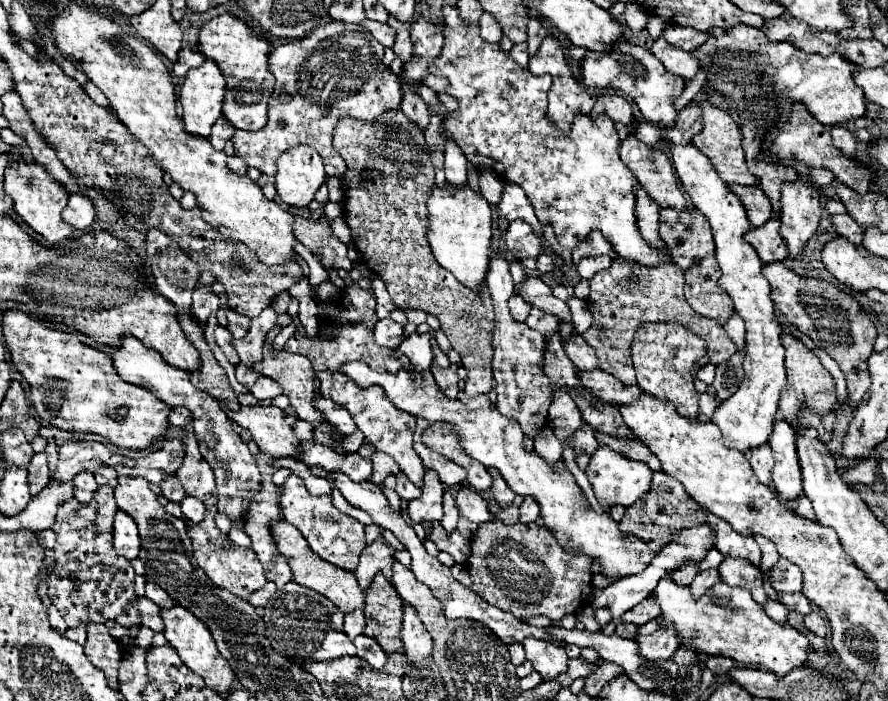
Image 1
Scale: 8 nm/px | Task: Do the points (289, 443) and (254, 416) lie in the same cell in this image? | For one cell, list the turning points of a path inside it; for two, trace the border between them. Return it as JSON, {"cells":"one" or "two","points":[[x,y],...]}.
{"cells":"one","points":[[279,444]]}

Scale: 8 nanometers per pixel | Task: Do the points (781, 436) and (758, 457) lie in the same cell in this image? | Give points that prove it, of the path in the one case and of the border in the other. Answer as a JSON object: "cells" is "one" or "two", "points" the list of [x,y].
{"cells":"two","points":[[767,444],[772,448],[773,456],[775,459],[775,465],[772,471],[772,486]]}

